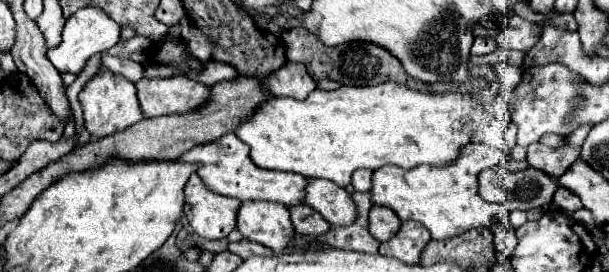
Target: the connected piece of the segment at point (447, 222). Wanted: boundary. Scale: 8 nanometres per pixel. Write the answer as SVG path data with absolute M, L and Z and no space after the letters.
M467 144L461 150L457 162L449 168L429 168L421 166L413 172L405 172L403 168L385 166L373 172L373 204L389 206L401 220L421 222L435 240L445 240L459 236L471 228L489 228L495 234L495 246L505 256L511 256L517 246L517 236L513 226L509 224L509 210L503 204L489 204L479 196L477 176L491 166L499 166L505 162L501 150L481 148L481 144Z

